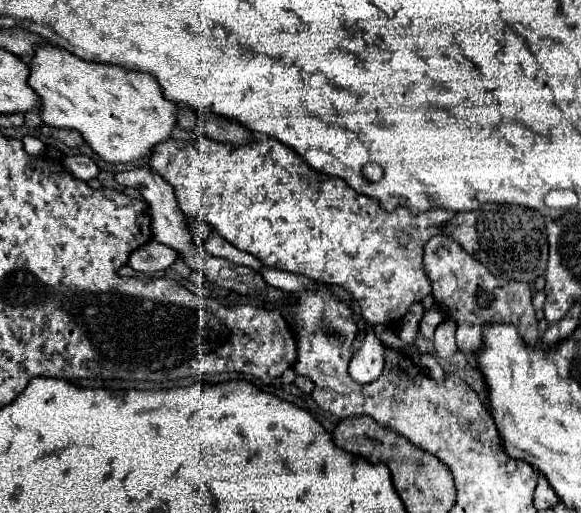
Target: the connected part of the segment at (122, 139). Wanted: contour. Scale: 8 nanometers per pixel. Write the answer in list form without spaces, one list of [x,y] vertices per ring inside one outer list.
[[[50,43],[34,49],[28,85],[40,97],[44,125],[80,131],[92,151],[108,163],[130,163],[144,157],[168,139],[176,125],[178,107],[162,97],[162,89],[150,73],[90,63]]]

